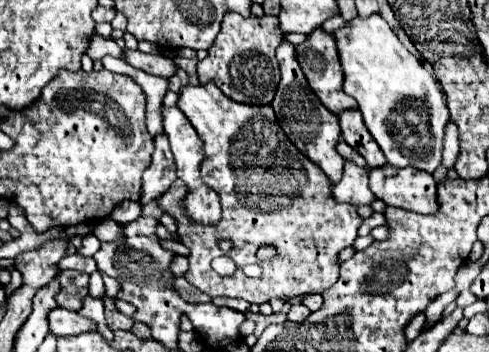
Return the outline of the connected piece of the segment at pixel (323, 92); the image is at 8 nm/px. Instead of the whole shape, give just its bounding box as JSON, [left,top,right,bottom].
[297,29,357,115]

